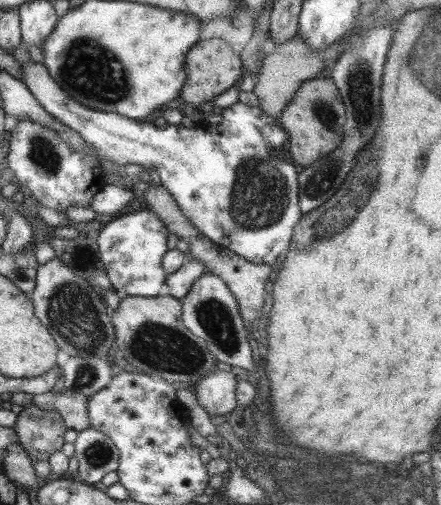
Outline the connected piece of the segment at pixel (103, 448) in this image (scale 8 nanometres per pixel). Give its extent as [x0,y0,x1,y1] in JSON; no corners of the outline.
[73,427,120,485]

